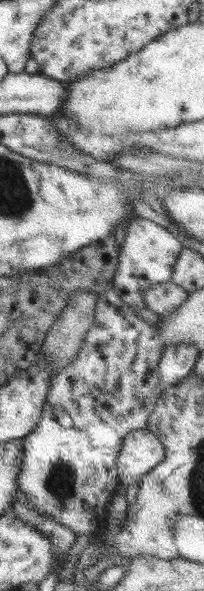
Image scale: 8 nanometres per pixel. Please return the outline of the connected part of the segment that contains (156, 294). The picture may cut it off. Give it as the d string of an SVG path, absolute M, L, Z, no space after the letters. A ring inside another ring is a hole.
M171 280L164 283L158 283L148 287L144 291L144 304L148 309L157 312L160 316L174 311L180 307L180 303L188 297L188 290L180 288L178 284L174 284Z

